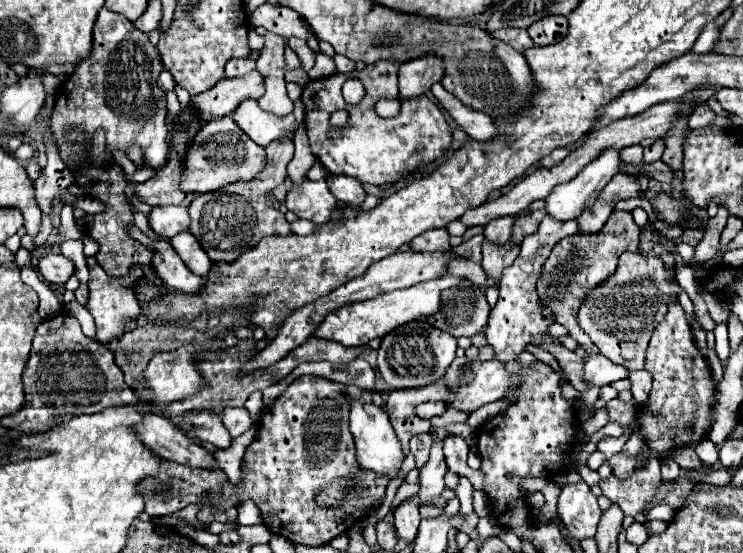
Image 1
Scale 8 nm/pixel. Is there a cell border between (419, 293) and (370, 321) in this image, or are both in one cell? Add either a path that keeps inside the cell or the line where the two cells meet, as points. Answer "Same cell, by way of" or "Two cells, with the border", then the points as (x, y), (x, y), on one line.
Same cell, by way of (394, 308)

